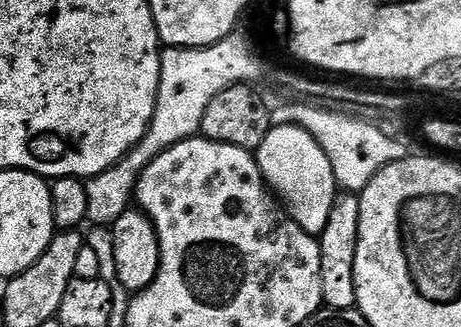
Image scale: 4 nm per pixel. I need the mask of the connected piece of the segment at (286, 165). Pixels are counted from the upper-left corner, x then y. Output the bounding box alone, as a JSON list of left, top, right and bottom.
[256,124,338,236]

